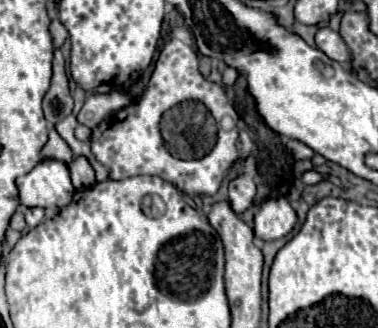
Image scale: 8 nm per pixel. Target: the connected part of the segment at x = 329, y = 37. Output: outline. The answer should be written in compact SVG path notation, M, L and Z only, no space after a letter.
M322 26L322 28L318 28L314 38L316 38L316 46L324 54L328 54L332 60L344 64L346 68L350 68L350 50L336 30L332 30L328 26Z

